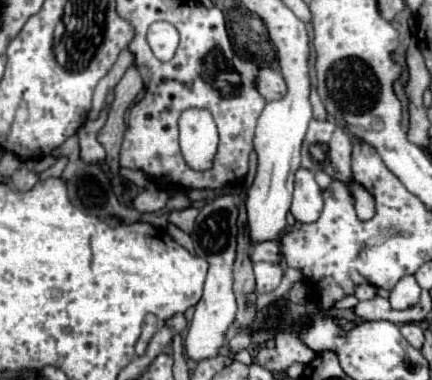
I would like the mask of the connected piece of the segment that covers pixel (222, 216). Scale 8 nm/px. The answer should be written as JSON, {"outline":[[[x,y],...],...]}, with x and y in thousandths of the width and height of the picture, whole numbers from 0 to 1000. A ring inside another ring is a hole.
{"outline":[[[535,511],[502,516],[461,553],[451,574],[451,600],[442,611],[451,668],[479,684],[484,716],[470,753],[470,779],[451,805],[447,842],[433,868],[428,921],[442,947],[475,947],[498,942],[521,905],[521,874],[530,853],[544,842],[549,795],[539,779],[539,689],[549,663],[549,537]]]}

